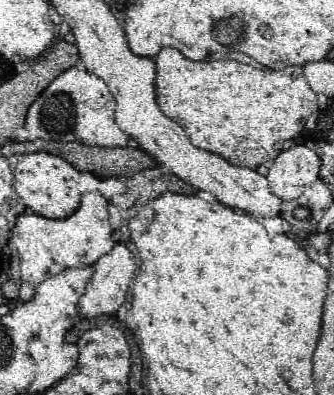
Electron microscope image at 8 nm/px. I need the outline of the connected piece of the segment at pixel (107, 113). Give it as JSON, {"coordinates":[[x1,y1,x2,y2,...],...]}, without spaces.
{"coordinates":[[72,66,64,70,28,108,26,130,30,134,30,140,64,140,104,148,128,146,132,138,114,122,114,110,116,100,114,94,110,94,106,82,78,66]]}

